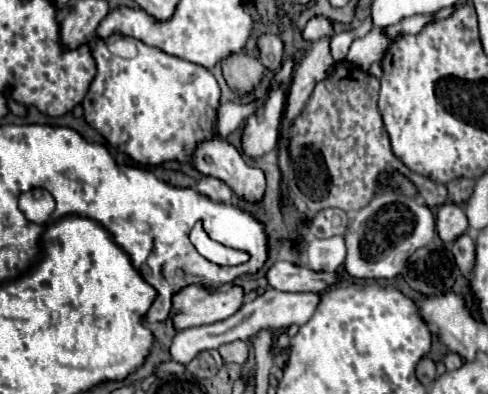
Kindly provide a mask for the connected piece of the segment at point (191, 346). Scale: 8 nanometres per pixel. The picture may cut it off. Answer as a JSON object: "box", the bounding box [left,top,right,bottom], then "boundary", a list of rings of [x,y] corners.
{"box":[172,287,320,363],"boundary":[[[272,287],[266,289],[264,295],[256,297],[250,303],[244,303],[232,317],[212,323],[212,325],[200,325],[180,331],[172,341],[172,359],[178,363],[190,363],[198,353],[218,349],[220,345],[232,343],[232,341],[250,341],[258,331],[262,329],[288,329],[290,325],[302,325],[308,321],[320,301],[318,293],[280,293]]]}

